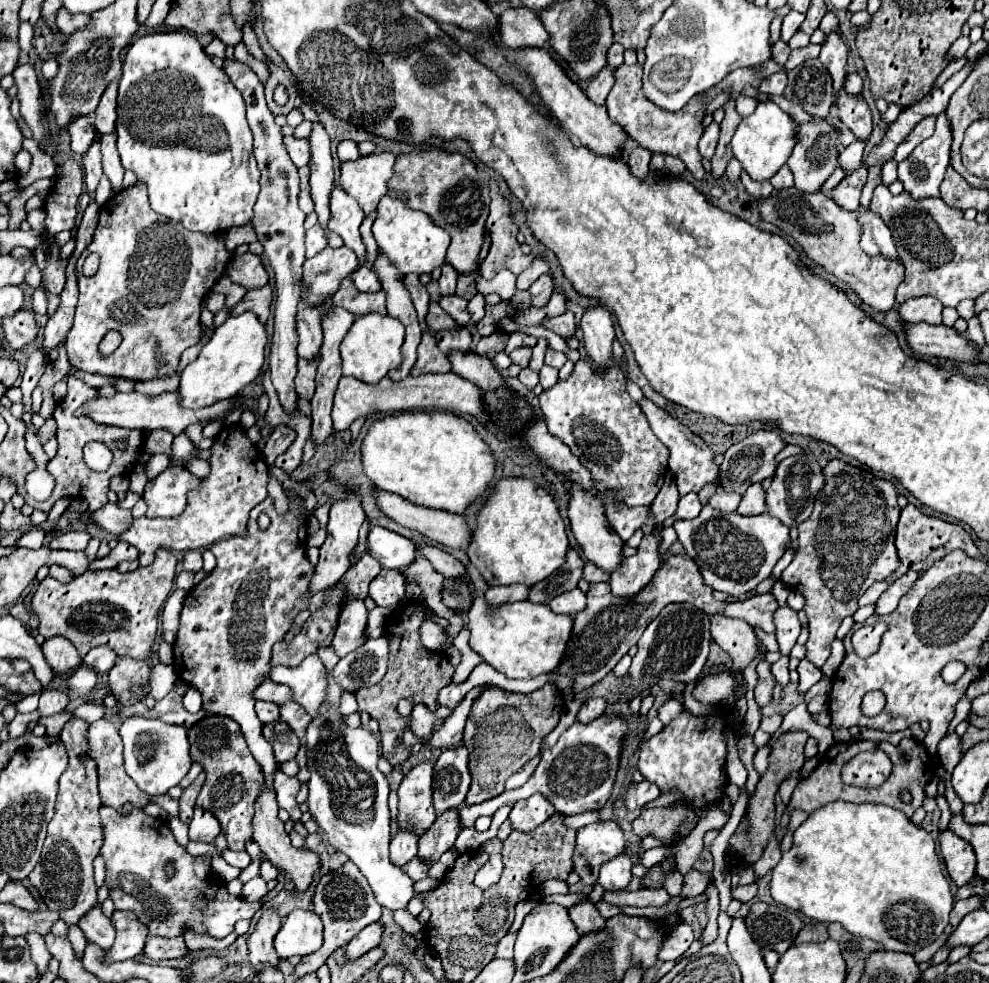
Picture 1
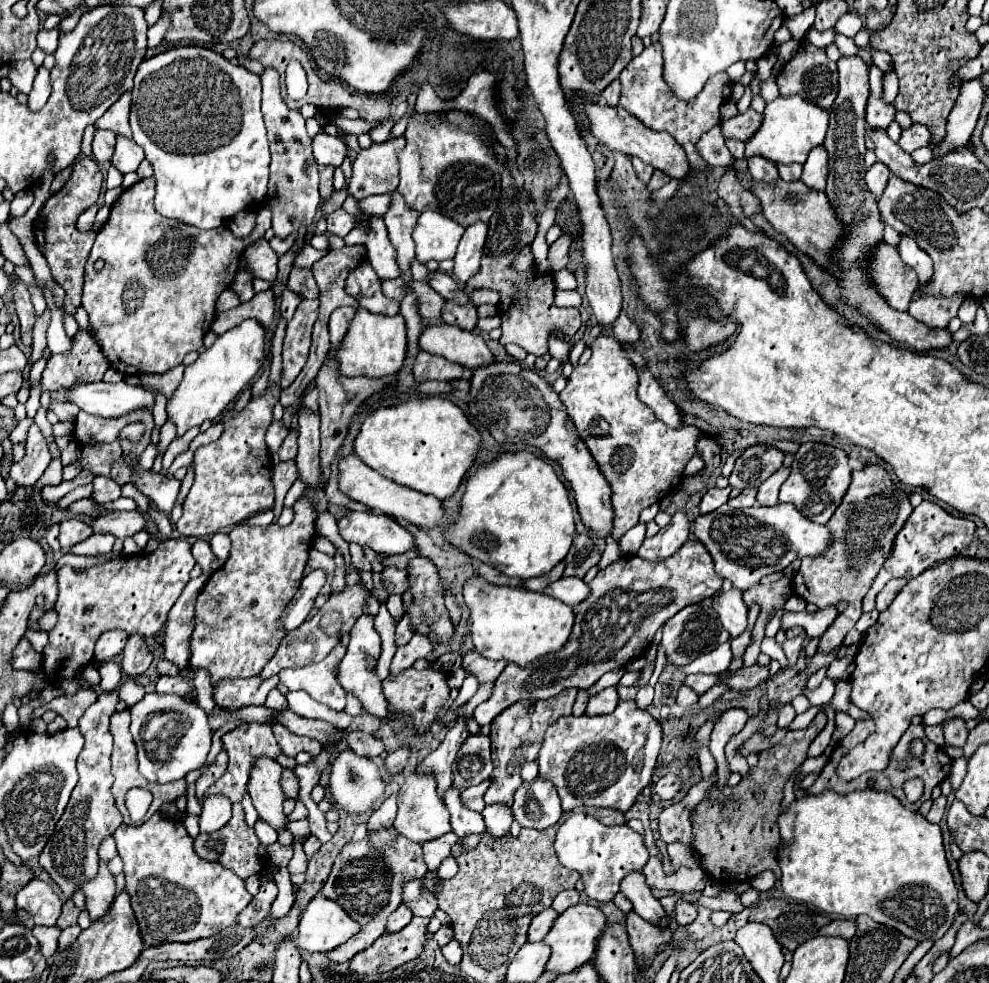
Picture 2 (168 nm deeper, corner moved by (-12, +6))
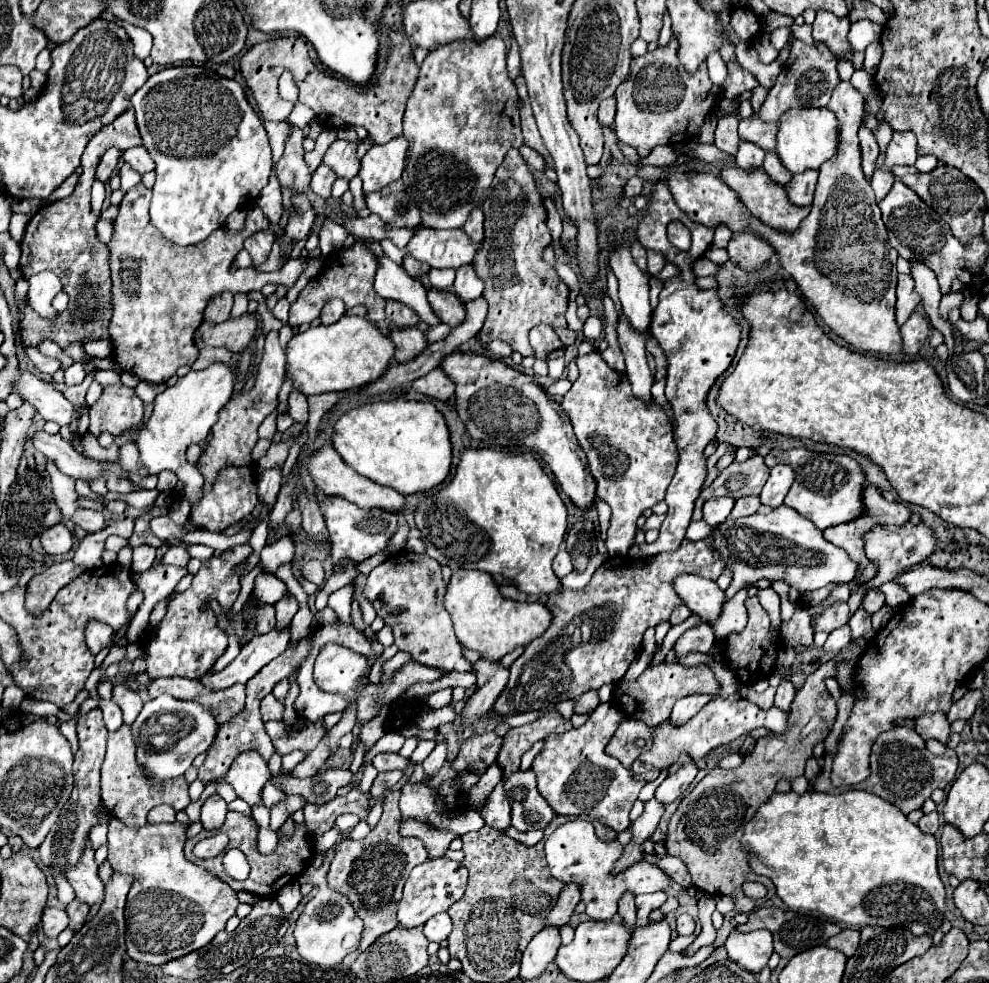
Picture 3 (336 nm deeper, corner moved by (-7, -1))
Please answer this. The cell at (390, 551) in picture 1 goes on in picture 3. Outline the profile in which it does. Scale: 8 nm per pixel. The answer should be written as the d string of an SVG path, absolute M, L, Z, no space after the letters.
M325 497L321 501L321 511L329 529L331 537L331 557L333 565L337 565L343 559L369 559L389 547L389 541L395 533L397 525L397 515L381 511L381 509L361 509L355 503L349 503L341 497Z

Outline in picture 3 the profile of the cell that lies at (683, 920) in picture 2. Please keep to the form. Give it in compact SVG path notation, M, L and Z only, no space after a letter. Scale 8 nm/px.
M679 915L677 917L677 933L679 935L693 935L693 931L695 931L695 921L693 921L693 917L689 917L689 915Z

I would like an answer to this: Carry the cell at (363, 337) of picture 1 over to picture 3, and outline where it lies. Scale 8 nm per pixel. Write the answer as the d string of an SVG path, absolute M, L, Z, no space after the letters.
M343 315L329 327L309 327L289 341L287 373L293 377L293 387L299 387L305 395L347 391L381 379L393 357L391 339L375 323L357 315Z

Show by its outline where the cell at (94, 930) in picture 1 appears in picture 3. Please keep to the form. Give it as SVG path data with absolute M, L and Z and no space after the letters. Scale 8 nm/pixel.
M87 843L85 851L83 851L83 857L79 859L79 863L67 871L67 881L75 889L75 897L81 903L87 903L89 907L101 905L101 901L105 897L105 885L99 879L97 863L95 863L93 855L95 855L95 851Z

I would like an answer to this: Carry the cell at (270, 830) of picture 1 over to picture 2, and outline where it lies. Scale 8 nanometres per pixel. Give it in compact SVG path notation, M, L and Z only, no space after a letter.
M258 758L252 766L248 780L248 794L258 810L258 816L274 830L286 828L286 816L282 812L284 792L280 788L282 766L272 758Z

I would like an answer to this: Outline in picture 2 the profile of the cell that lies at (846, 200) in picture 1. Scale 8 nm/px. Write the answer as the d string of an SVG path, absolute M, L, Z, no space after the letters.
M876 162L868 172L866 172L866 186L868 190L872 190L872 194L876 194L876 198L882 196L886 182L890 178L890 168L882 162Z

